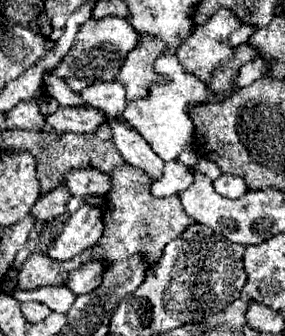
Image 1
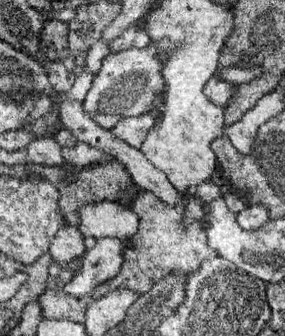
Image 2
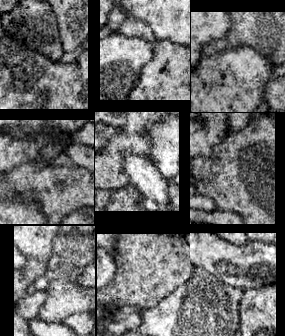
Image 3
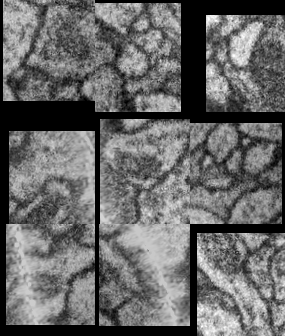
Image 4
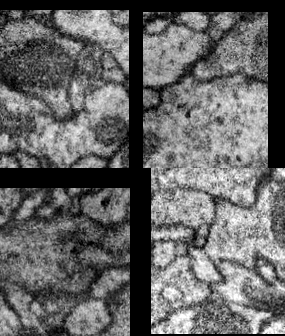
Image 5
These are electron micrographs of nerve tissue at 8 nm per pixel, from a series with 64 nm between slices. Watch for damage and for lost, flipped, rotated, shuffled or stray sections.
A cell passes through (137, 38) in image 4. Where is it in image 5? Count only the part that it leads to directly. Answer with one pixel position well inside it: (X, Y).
(197, 149)

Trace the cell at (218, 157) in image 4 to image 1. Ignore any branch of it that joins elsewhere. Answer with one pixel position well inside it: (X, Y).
(51, 205)

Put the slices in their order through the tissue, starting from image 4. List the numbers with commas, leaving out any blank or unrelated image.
4, 2, 1, 3, 5

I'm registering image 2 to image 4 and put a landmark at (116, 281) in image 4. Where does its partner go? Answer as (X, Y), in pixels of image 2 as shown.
(130, 174)

